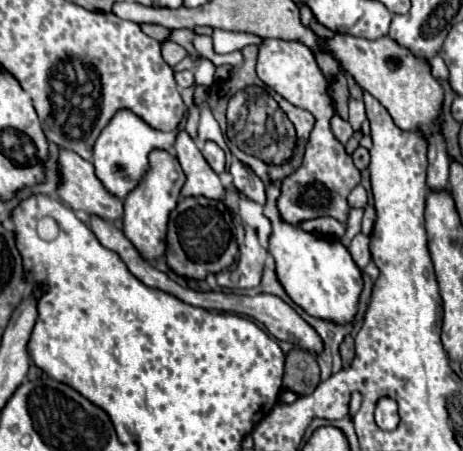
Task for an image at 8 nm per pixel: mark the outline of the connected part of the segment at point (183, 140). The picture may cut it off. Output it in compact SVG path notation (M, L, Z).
M181 131L181 135L177 137L173 151L177 153L181 169L187 175L187 181L181 189L183 197L203 195L209 199L223 199L225 187L221 185L219 175L209 167L209 163L197 149L195 141L185 131Z

